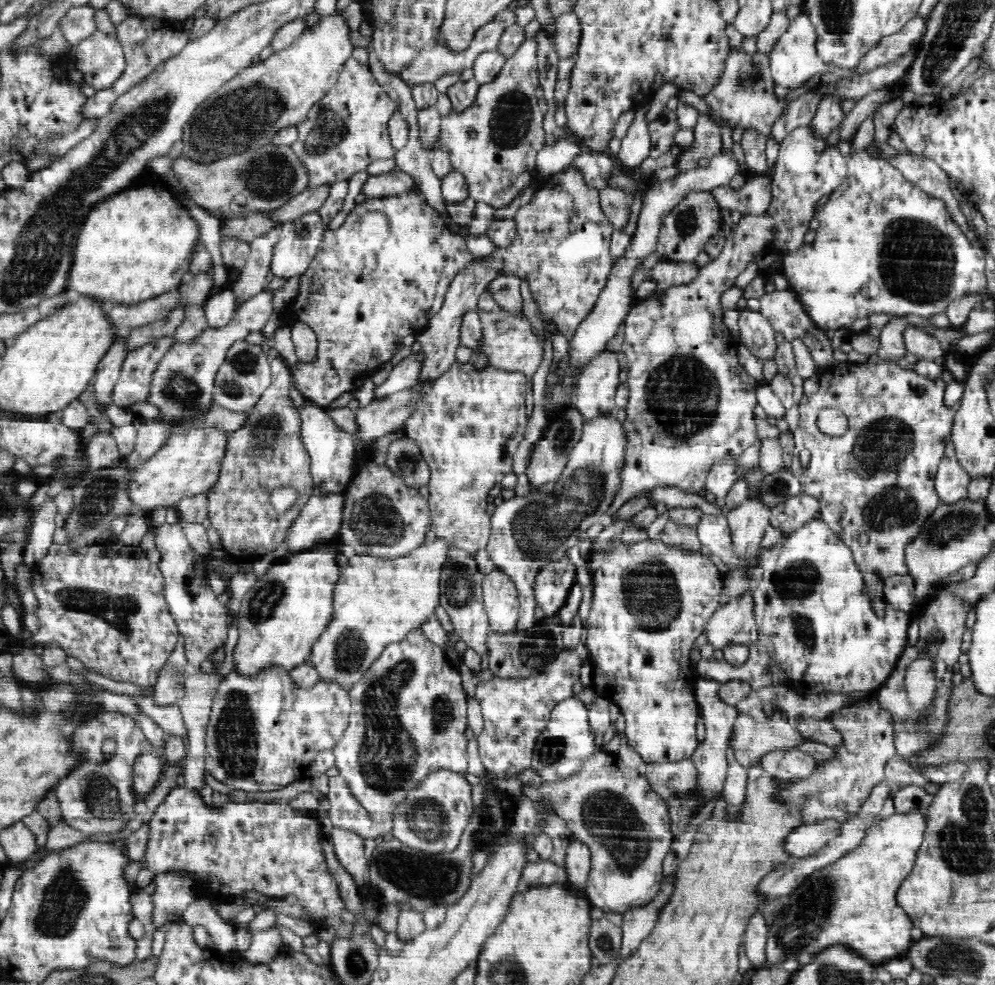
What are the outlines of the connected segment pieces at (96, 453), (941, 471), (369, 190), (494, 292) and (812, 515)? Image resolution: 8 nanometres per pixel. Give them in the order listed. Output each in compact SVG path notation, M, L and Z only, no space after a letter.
M110 432L94 434L88 440L86 449L90 463L96 469L116 466L119 462L123 461L118 443Z
M958 454L952 458L944 456L936 470L935 487L941 500L952 502L966 496L972 479L971 472L961 463Z
M394 168L388 174L369 176L361 185L360 193L364 194L366 199L380 199L411 190L412 186L412 178L406 172Z
M499 276L486 286L485 292L494 299L501 310L515 316L524 316L523 296L520 293L521 280L514 276Z
M800 491L796 496L790 496L782 504L771 508L769 521L780 528L785 528L789 535L792 530L800 528L809 520L816 519L818 512L818 499Z

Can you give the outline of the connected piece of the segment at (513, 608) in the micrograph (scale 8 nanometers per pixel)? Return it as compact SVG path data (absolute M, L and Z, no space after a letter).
M495 568L484 575L479 594L491 630L501 633L513 631L519 612L519 590L510 575Z

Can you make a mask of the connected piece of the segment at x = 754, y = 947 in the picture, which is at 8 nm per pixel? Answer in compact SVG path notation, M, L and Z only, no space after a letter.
M758 910L747 926L742 944L744 955L756 969L766 968L770 965L767 959L768 932L769 928L766 926L764 916Z

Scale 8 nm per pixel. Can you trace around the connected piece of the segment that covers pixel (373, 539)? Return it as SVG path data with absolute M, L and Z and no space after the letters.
M373 461L368 462L368 464L358 469L356 475L351 479L351 482L346 487L346 490L343 493L342 514L342 526L339 530L338 537L341 540L341 544L349 544L352 548L355 548L356 555L378 556L382 558L396 558L398 556L404 556L404 554L408 554L412 548L416 548L418 544L422 544L425 538L430 534L430 509L427 500L420 495L417 488L409 487L402 479L394 476L394 473L392 473L388 466L377 464Z

